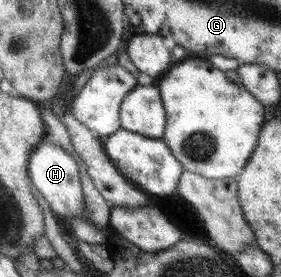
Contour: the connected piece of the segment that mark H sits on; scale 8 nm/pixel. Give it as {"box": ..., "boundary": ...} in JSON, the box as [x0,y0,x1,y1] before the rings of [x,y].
{"box":[27,140,86,219],"boundary":[[[44,140],[39,142],[29,156],[27,171],[31,183],[47,202],[54,216],[59,215],[67,219],[86,211],[79,185],[77,163],[58,145],[53,146]]]}

